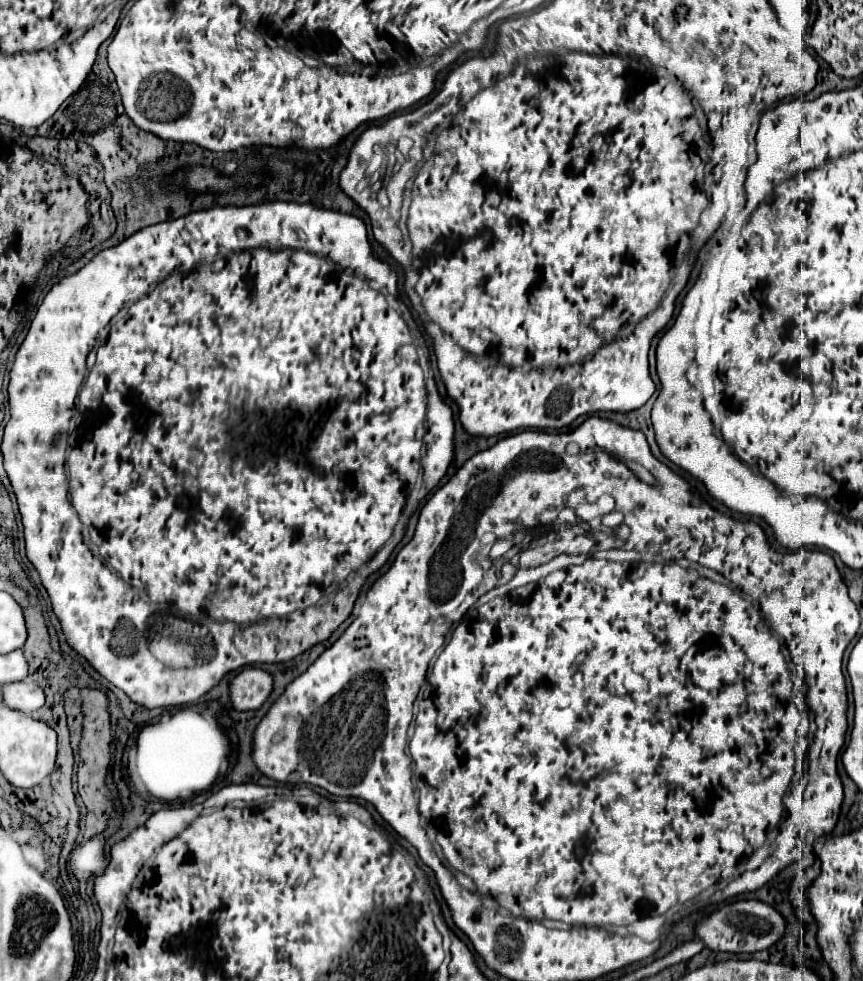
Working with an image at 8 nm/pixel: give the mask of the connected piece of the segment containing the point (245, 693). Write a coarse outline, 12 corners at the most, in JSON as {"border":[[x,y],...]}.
{"border":[[245,668],[231,682],[237,710],[259,710],[273,692],[273,676]]}

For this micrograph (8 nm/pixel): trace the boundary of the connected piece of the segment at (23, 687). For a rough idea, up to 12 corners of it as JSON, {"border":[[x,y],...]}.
{"border":[[31,680],[3,686],[5,706],[31,714],[45,706]]}

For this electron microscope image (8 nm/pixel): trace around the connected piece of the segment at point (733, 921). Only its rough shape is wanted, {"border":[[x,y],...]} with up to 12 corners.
{"border":[[759,900],[717,908],[697,926],[707,948],[753,954],[785,918]]}

